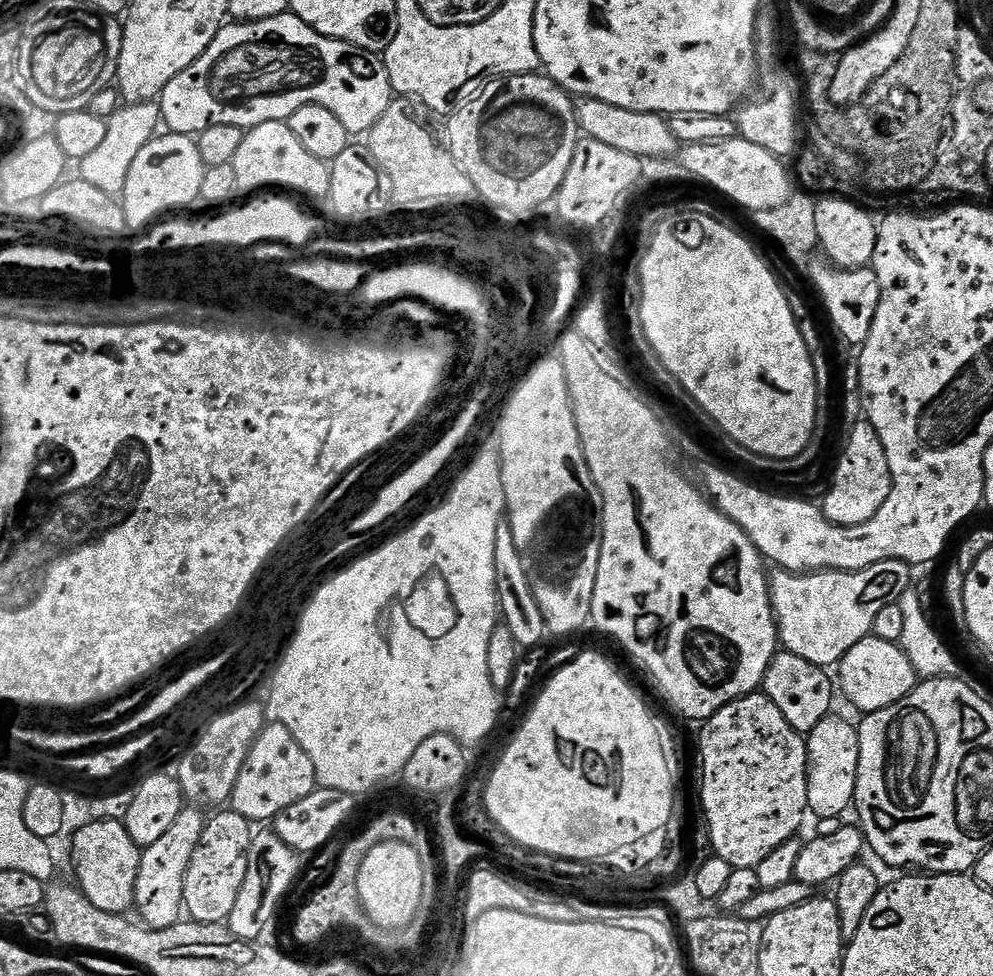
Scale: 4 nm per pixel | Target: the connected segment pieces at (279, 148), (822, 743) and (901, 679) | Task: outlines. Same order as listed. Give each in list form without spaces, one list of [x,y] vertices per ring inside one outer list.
[[[275,120],[262,122],[262,126],[247,129],[242,138],[242,147],[238,154],[234,154],[234,182],[237,189],[244,188],[248,194],[256,194],[259,188],[264,190],[284,190],[280,188],[293,188],[304,196],[313,196],[316,200],[324,200],[330,194],[331,167],[325,161],[314,158],[298,137],[294,130],[290,130],[287,122]]]
[[[829,714],[806,736],[808,741],[808,812],[822,820],[835,816],[843,817],[844,811],[847,808],[849,811],[853,807],[856,798],[860,733],[855,723],[851,724],[850,721],[836,715]]]
[[[867,636],[866,638],[862,638],[862,642],[858,642],[858,646],[850,646],[850,650],[847,654],[842,657],[838,665],[838,671],[840,671],[840,680],[838,676],[838,688],[844,691],[844,696],[849,700],[850,703],[853,704],[854,707],[860,711],[860,714],[867,714],[869,712],[877,712],[878,710],[886,710],[890,706],[894,706],[898,702],[902,702],[902,698],[906,698],[909,696],[912,691],[916,689],[916,685],[918,683],[918,677],[916,671],[914,670],[914,666],[910,662],[910,658],[907,654],[904,653],[904,649],[900,647],[899,644],[895,644],[894,642],[882,642],[882,638],[878,638],[877,636]]]

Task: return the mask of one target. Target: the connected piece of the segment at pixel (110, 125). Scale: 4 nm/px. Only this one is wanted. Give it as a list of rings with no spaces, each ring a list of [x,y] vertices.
[[[159,103],[124,104],[117,108],[113,116],[107,117],[106,138],[100,143],[98,150],[91,151],[78,162],[79,179],[90,182],[90,186],[106,194],[119,197],[126,186],[126,177],[130,175],[130,166],[137,160],[142,146],[156,139],[161,128]]]

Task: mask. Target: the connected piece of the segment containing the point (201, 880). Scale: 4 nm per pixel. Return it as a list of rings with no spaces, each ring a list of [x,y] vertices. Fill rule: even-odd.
[[[220,810],[207,817],[202,838],[198,838],[198,850],[194,850],[194,858],[190,858],[184,883],[184,907],[195,923],[222,924],[230,918],[234,902],[238,902],[238,890],[242,890],[242,882],[246,882],[253,835],[253,821],[237,812]]]

